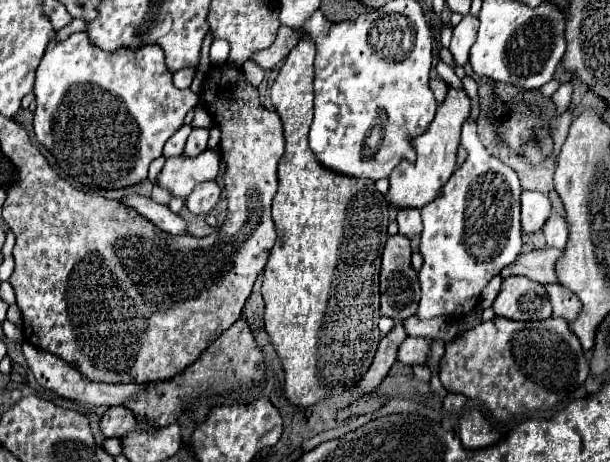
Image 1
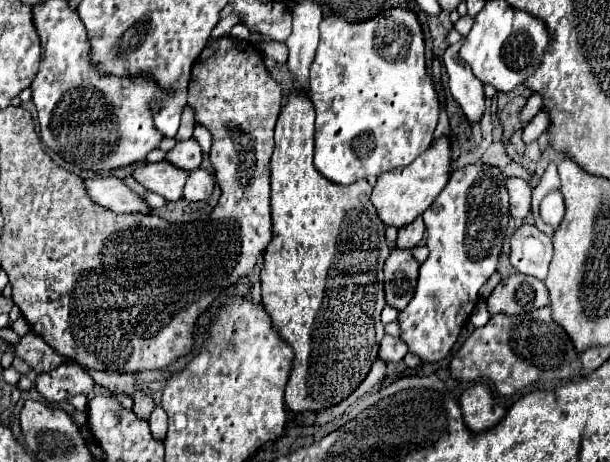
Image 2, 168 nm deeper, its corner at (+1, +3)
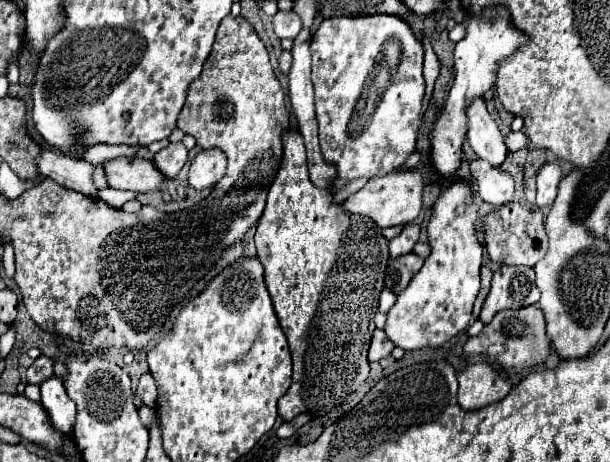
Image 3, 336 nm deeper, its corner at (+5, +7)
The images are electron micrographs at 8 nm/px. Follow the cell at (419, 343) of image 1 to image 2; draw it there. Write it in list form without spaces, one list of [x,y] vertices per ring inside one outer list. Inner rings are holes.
[[[385,334],[385,338],[381,340],[381,346],[379,346],[379,358],[383,362],[399,362],[405,354],[407,354],[405,342],[401,338]]]

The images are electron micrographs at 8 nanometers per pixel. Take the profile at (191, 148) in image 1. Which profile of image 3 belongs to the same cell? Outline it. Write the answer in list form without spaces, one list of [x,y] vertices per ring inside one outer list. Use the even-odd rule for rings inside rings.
[[[175,142],[155,154],[155,164],[163,174],[167,174],[169,178],[175,178],[179,170],[185,166],[187,156],[189,156],[189,150],[185,148],[185,144]]]

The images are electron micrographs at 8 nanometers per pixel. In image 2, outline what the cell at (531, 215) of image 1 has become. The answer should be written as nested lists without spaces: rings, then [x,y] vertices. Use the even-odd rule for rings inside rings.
[[[507,178],[505,186],[509,192],[509,214],[521,222],[531,212],[531,188],[521,178]]]

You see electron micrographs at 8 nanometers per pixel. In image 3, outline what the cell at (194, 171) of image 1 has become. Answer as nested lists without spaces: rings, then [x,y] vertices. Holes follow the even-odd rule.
[[[117,158],[105,162],[105,172],[111,188],[133,190],[133,192],[153,192],[167,184],[167,176],[159,172],[155,162],[143,158]]]

